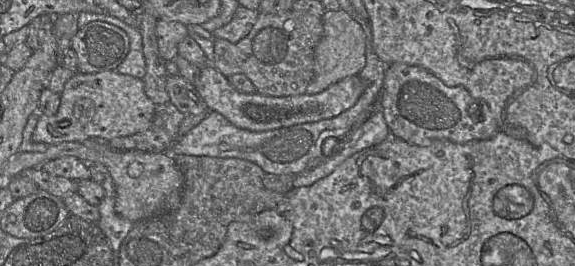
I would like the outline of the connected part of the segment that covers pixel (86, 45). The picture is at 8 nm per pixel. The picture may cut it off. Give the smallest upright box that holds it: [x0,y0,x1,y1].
[71,21,129,74]

